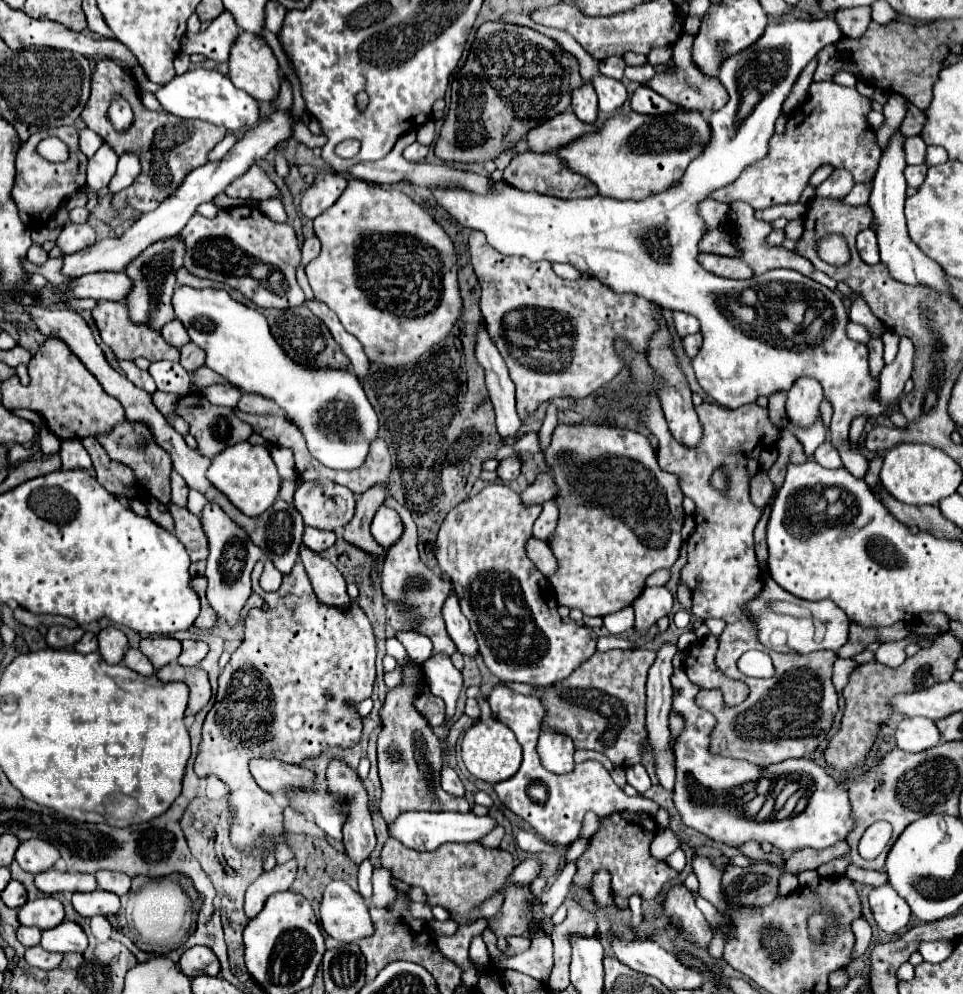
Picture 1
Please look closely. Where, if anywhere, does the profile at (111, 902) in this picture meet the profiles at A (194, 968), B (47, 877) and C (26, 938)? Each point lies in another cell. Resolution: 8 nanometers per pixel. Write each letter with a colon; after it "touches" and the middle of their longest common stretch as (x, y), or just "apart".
A: apart
B: touches (87, 891)
C: apart

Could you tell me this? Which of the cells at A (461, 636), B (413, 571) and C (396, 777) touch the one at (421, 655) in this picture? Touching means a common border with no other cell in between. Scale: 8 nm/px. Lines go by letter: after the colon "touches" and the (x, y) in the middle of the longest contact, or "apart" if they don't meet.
A: apart
B: touches (426, 636)
C: touches (414, 662)

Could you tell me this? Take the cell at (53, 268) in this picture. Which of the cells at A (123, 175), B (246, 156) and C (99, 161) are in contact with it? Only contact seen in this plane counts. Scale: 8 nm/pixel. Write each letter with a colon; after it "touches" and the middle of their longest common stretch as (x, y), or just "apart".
A: apart
B: touches (60, 270)
C: apart

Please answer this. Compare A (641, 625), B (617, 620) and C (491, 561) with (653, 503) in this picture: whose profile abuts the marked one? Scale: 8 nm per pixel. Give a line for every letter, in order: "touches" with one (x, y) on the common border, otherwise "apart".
A: touches (637, 595)
B: touches (617, 611)
C: touches (553, 591)

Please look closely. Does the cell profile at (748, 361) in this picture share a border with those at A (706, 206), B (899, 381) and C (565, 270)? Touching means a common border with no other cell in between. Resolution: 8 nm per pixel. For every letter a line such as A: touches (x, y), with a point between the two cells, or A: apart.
A: touches (698, 212)
B: touches (877, 396)
C: touches (569, 264)

